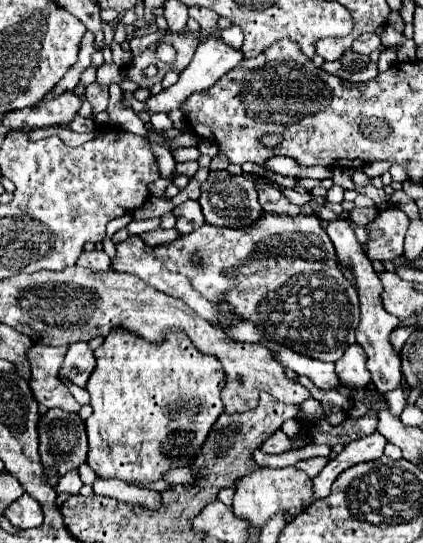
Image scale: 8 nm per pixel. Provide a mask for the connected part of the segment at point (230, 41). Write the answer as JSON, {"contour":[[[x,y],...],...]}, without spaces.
{"contour":[[[232,25],[232,27],[224,29],[224,31],[220,33],[220,37],[222,37],[222,41],[224,41],[226,45],[230,45],[230,47],[234,47],[234,49],[240,49],[240,47],[242,47],[244,35],[242,35],[242,31],[238,29],[238,25]]]}

